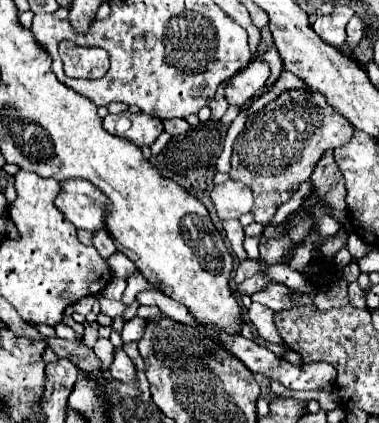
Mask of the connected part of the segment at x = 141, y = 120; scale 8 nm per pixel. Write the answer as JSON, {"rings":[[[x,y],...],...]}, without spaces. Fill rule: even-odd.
{"rings":[[[120,112],[104,118],[104,128],[120,138],[134,142],[136,146],[150,146],[162,132],[162,122],[144,112]]]}

